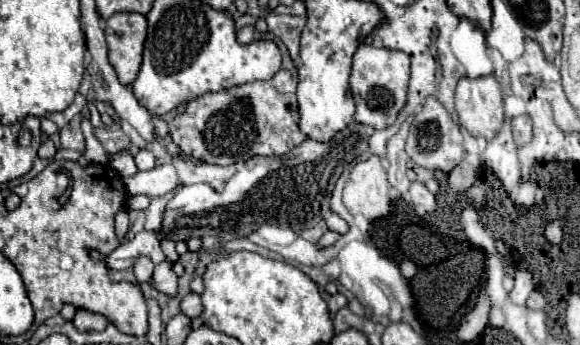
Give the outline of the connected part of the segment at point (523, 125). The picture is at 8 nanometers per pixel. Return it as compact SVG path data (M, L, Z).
M529 116L513 118L511 126L513 126L513 138L515 138L517 146L525 146L527 142L531 142L531 138L533 138L533 124L531 124Z

